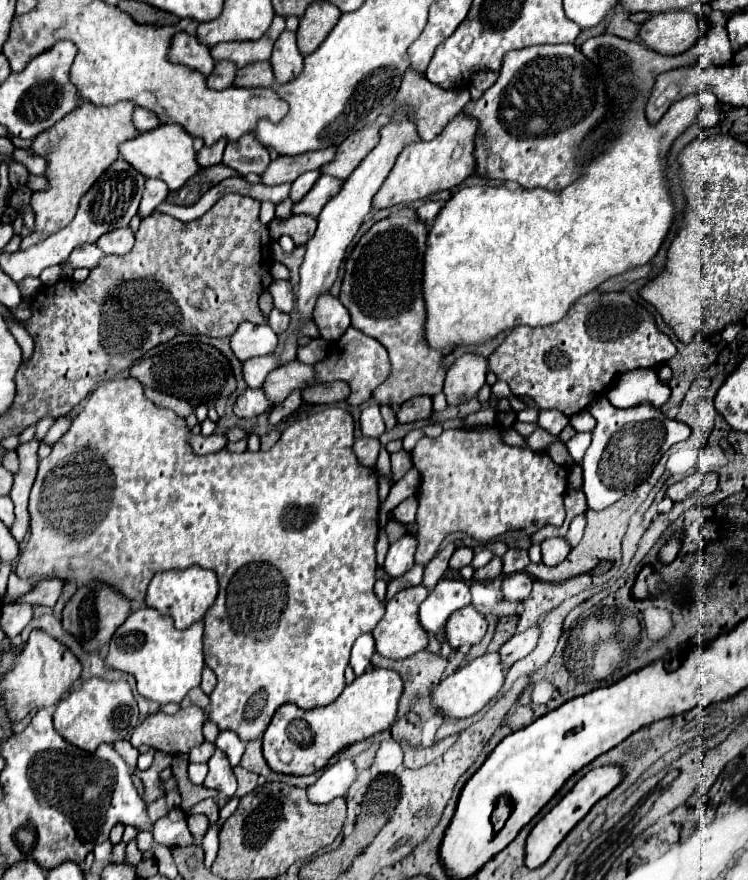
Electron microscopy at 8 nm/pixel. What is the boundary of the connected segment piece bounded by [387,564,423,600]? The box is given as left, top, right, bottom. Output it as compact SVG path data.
M415 564L405 576L389 582L387 600L391 600L391 598L397 594L397 590L403 590L403 588L407 588L407 586L417 586L417 584L421 584L421 582L423 582L423 566Z

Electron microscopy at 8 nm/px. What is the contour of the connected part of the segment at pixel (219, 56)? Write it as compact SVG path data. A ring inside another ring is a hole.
M275 16L271 28L265 32L263 38L251 40L251 42L221 42L211 48L211 56L215 60L231 60L239 68L253 64L253 62L269 60L273 44L283 30L285 30L285 18Z

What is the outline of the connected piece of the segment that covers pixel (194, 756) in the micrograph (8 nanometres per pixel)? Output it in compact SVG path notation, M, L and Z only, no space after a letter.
M203 742L201 746L197 746L189 752L189 762L207 762L213 752L215 752L215 746L209 742Z

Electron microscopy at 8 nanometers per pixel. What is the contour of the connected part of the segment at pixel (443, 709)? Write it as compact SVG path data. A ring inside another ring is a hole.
M487 652L475 660L471 660L469 664L461 666L455 674L447 676L435 690L433 690L433 702L437 704L439 712L449 716L449 718L467 718L475 712L479 712L489 700L493 700L503 682L505 682L505 674L507 674L507 668L501 664L501 656L495 652Z

